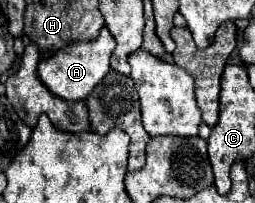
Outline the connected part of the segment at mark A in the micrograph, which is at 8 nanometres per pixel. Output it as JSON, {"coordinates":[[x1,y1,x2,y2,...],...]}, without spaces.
{"coordinates":[[103,27,97,35,97,39,91,39,87,43,83,41,75,41,75,43,69,43,69,47,65,49,59,49,55,51,55,55,43,59,37,67,37,73,39,73,39,79,43,81,43,85,67,99,67,101,81,101,81,99,87,99,89,93,93,91,93,87,103,79,103,75,107,75,109,71,109,57,115,49,115,39,111,37,111,33]]}

